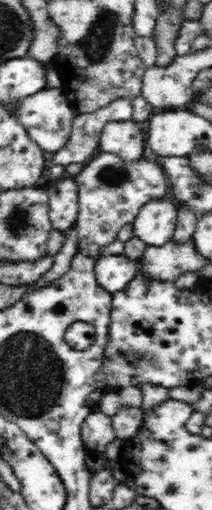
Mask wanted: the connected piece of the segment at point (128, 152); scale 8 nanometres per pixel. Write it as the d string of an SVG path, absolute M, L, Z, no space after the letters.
M134 120L107 122L101 130L99 142L101 152L107 151L127 162L135 162L143 158L145 133Z

